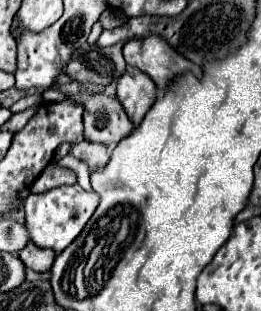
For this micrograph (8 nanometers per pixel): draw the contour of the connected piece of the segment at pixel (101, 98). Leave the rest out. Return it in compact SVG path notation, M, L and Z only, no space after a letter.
M80 93L68 99L84 107L84 137L88 141L114 147L134 129L134 123L128 119L124 107L116 97L104 93Z

